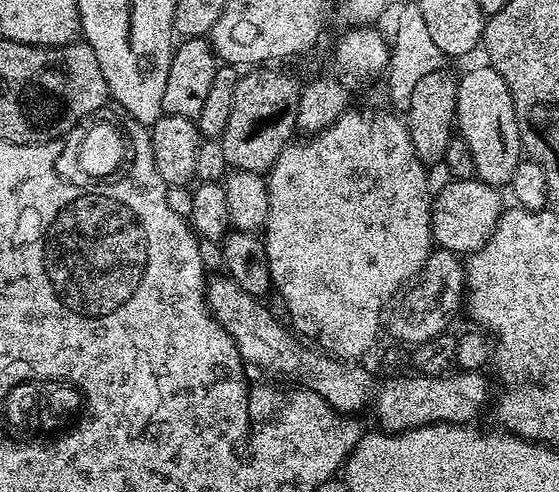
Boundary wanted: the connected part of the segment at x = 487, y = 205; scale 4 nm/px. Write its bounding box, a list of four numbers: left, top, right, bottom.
[431,177,503,255]

